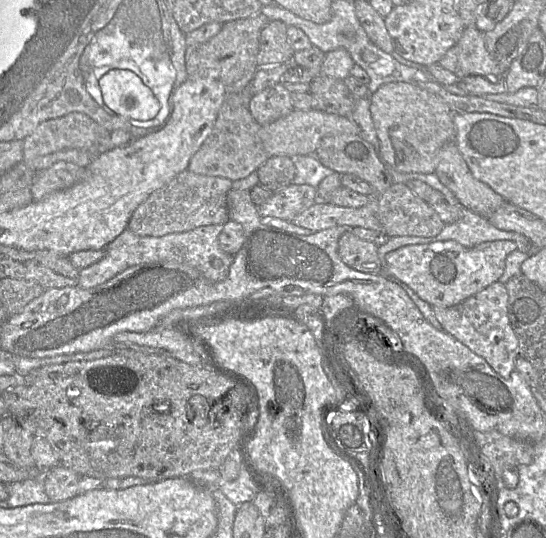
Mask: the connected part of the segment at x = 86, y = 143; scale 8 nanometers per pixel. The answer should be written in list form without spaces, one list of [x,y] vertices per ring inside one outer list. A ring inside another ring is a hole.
[[[80,112],[42,122],[23,143],[21,163],[35,172],[43,171],[59,161],[74,163],[87,169],[95,158],[113,148],[110,132]]]

